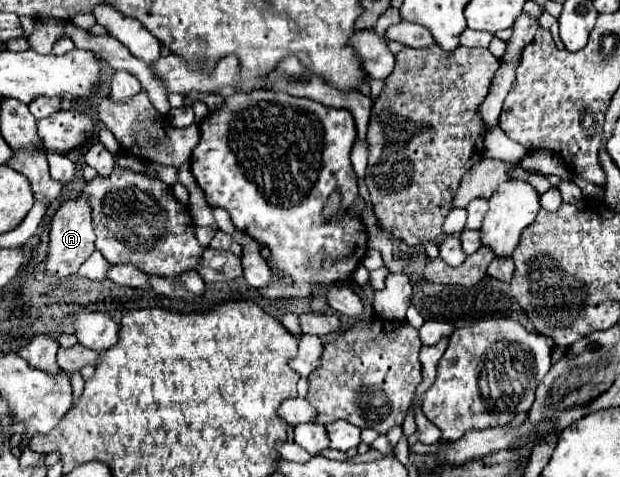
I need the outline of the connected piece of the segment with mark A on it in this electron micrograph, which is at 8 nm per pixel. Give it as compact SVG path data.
M79 194L73 200L67 200L57 214L53 216L51 222L51 242L49 242L49 256L47 256L47 270L57 276L67 276L75 274L79 266L93 254L95 250L95 232L93 232L93 222L91 222L91 204L89 196Z

